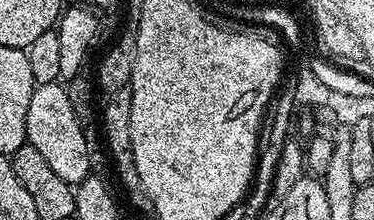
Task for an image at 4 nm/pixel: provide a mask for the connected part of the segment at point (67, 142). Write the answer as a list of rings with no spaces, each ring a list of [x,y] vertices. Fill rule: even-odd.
[[[37,84],[31,94],[31,106],[27,106],[27,126],[25,139],[43,159],[63,178],[63,182],[74,186],[90,175],[89,155],[87,154],[87,138],[83,138],[83,130],[79,126],[79,118],[75,118],[75,110],[71,106],[66,85]]]

